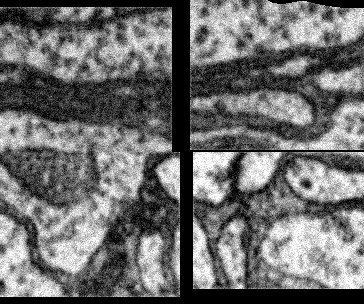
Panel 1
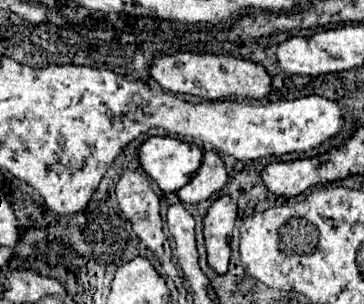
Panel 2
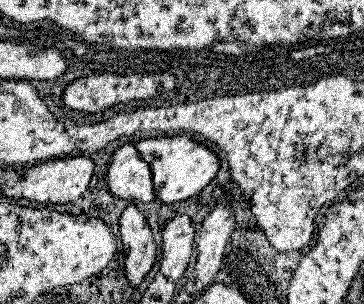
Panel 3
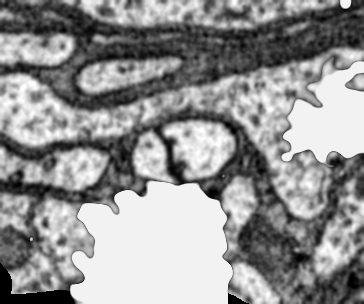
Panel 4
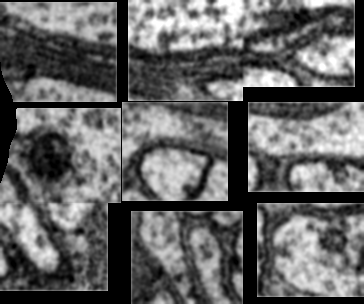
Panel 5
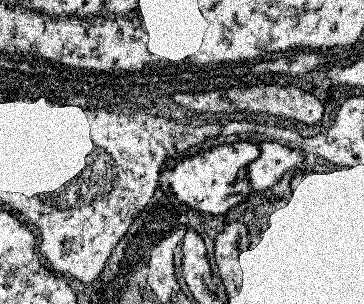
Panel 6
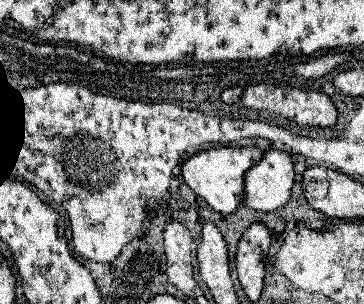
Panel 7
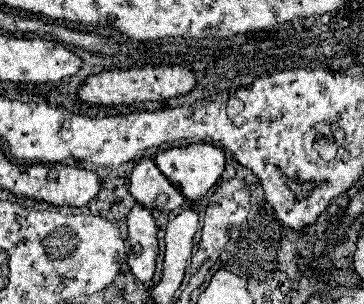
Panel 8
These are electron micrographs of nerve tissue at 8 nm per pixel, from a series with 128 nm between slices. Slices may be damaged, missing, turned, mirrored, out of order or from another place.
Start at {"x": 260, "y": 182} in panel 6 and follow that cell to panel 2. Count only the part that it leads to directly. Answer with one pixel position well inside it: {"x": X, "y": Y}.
{"x": 212, "y": 177}

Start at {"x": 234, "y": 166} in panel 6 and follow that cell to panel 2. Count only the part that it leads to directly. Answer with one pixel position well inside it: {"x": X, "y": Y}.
{"x": 171, "y": 163}

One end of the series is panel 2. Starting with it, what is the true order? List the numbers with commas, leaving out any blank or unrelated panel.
2, 8, 5, 4, 3, 7, 1, 6

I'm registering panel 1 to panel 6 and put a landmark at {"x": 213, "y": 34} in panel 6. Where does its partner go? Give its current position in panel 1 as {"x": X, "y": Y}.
{"x": 212, "y": 42}

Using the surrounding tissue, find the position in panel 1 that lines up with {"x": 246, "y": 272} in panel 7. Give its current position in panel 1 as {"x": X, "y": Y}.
{"x": 228, "y": 259}

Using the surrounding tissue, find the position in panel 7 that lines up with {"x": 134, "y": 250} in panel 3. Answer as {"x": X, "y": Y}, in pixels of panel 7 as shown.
{"x": 251, "y": 257}

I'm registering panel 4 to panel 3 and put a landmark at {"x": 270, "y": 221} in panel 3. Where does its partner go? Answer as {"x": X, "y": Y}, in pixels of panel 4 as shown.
{"x": 282, "y": 200}

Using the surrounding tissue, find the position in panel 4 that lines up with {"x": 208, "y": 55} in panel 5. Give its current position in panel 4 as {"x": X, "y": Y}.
{"x": 192, "y": 26}

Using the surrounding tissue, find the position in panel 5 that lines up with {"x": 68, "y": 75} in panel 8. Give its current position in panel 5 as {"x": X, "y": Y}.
{"x": 295, "y": 65}

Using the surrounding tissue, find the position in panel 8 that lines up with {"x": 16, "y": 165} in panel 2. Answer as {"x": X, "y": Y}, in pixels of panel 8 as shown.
{"x": 352, "y": 168}

